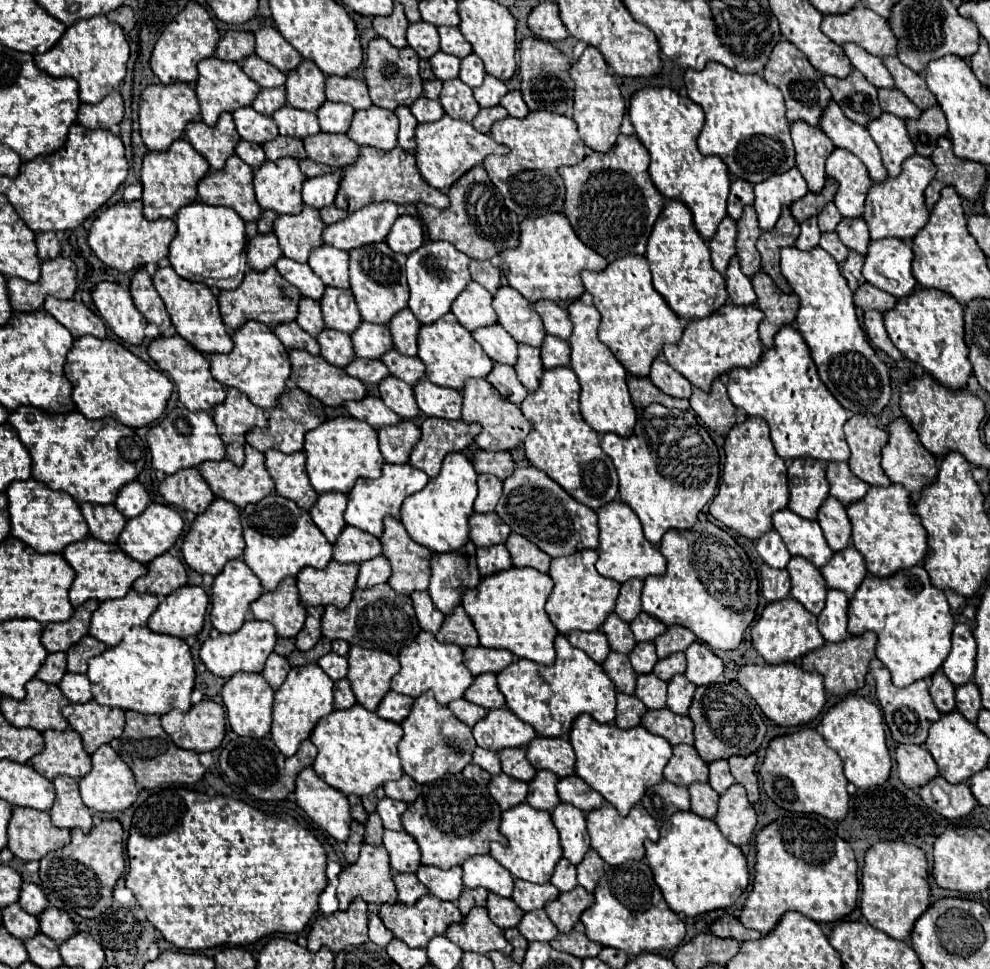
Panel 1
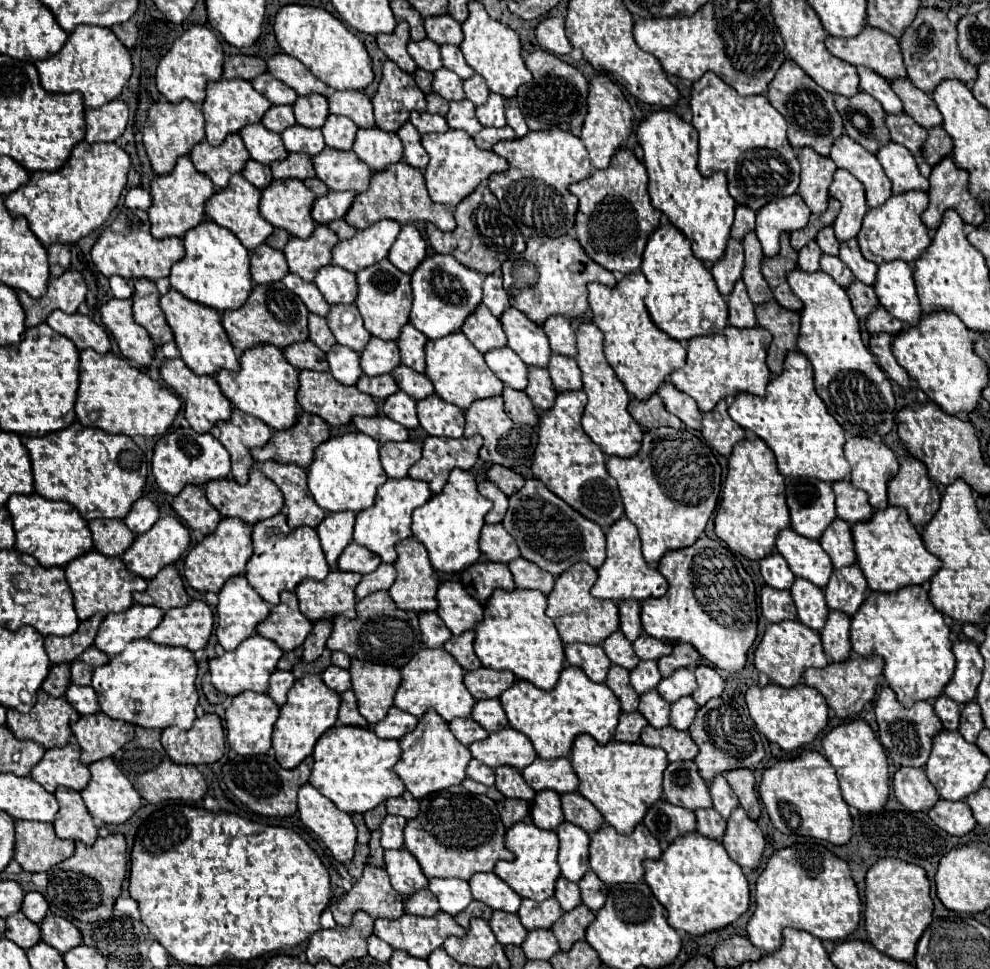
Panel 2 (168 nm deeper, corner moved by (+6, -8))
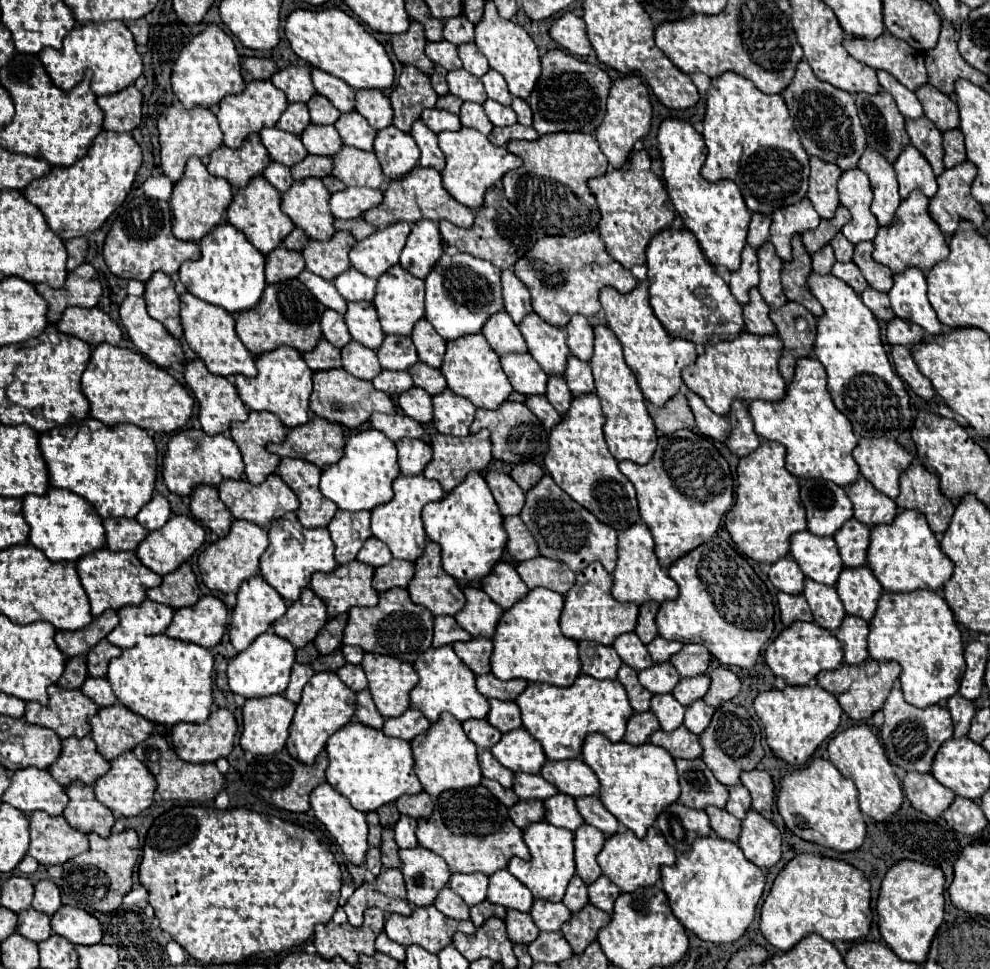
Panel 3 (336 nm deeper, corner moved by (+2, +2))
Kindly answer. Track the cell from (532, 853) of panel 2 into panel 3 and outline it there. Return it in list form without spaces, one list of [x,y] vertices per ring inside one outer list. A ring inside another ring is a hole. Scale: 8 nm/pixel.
[[[538,821],[538,823],[530,823],[524,829],[524,841],[530,849],[532,859],[530,861],[522,861],[518,857],[512,857],[508,863],[508,871],[522,881],[536,899],[546,899],[546,901],[562,901],[564,891],[568,881],[574,877],[576,869],[574,869],[574,847],[572,847],[572,831],[562,829],[562,827],[554,827],[546,821]]]

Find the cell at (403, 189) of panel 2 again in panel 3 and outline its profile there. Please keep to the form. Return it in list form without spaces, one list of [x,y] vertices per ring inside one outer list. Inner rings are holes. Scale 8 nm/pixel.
[[[418,167],[412,169],[410,173],[406,173],[404,177],[398,179],[390,179],[388,187],[384,189],[384,197],[382,203],[378,207],[372,207],[368,211],[362,213],[362,219],[374,227],[386,227],[390,223],[396,221],[406,221],[406,223],[414,223],[420,219],[436,219],[436,221],[450,221],[456,227],[468,227],[470,223],[474,223],[474,211],[458,201],[454,201],[454,197],[450,197],[444,189],[442,189],[442,177],[440,171],[432,169],[432,167]]]

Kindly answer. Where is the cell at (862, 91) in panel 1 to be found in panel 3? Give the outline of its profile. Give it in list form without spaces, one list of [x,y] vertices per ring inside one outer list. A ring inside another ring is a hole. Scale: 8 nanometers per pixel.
[[[880,91],[880,93],[852,93],[858,117],[866,131],[868,147],[882,153],[890,163],[898,153],[910,143],[910,137],[904,129],[904,117],[898,111],[894,99]]]

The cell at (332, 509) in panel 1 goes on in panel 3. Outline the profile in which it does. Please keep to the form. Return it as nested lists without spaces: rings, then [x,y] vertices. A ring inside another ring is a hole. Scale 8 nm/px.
[[[336,511],[334,519],[328,525],[330,537],[336,545],[336,561],[350,563],[356,559],[362,543],[372,535],[370,533],[370,511],[362,513],[346,513]]]

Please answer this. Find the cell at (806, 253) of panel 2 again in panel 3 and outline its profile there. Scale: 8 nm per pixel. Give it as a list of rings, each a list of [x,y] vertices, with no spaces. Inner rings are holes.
[[[824,245],[820,251],[816,251],[816,253],[812,253],[812,269],[816,271],[816,273],[830,273],[830,269],[832,269],[832,265],[834,265],[834,251],[832,251],[832,247],[830,245]]]

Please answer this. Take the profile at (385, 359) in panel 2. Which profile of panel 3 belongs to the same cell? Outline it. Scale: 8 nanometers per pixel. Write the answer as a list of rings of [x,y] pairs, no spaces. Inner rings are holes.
[[[386,335],[376,355],[378,355],[382,369],[390,369],[390,371],[406,371],[410,365],[418,361],[412,339],[398,337],[398,335]]]

